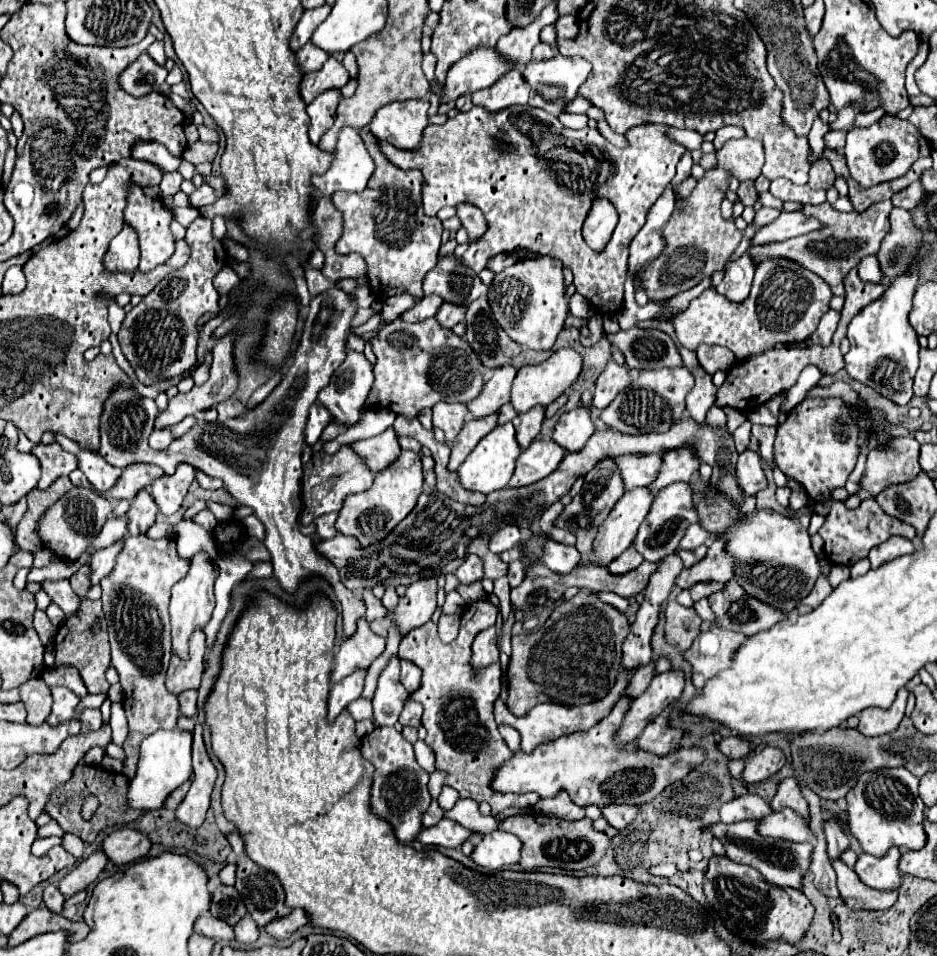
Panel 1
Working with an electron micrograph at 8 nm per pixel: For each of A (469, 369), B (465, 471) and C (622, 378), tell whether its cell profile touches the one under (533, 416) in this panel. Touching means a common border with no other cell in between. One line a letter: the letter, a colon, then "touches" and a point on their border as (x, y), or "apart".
A: apart
B: touches (515, 437)
C: apart

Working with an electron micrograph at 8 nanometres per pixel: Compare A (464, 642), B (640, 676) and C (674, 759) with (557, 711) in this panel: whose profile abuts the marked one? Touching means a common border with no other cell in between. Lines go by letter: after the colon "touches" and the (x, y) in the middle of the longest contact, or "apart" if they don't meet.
A: touches (493, 712)
B: touches (627, 683)
C: touches (573, 733)

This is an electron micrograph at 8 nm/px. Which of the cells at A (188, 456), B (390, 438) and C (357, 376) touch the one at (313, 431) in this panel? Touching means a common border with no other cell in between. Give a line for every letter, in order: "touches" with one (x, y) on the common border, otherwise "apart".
A: touches (305, 422)
B: apart
C: touches (325, 410)

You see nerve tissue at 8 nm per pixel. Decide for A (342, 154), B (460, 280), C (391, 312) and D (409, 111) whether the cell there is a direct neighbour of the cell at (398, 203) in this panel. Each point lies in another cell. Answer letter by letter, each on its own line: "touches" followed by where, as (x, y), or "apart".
A: touches (370, 176)
B: touches (426, 274)
C: touches (401, 293)
D: touches (372, 133)

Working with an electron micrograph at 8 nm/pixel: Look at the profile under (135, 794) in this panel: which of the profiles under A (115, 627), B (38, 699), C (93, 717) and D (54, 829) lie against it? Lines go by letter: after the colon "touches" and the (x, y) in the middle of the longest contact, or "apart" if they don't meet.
A: touches (140, 744)
B: apart
C: apart
D: apart

